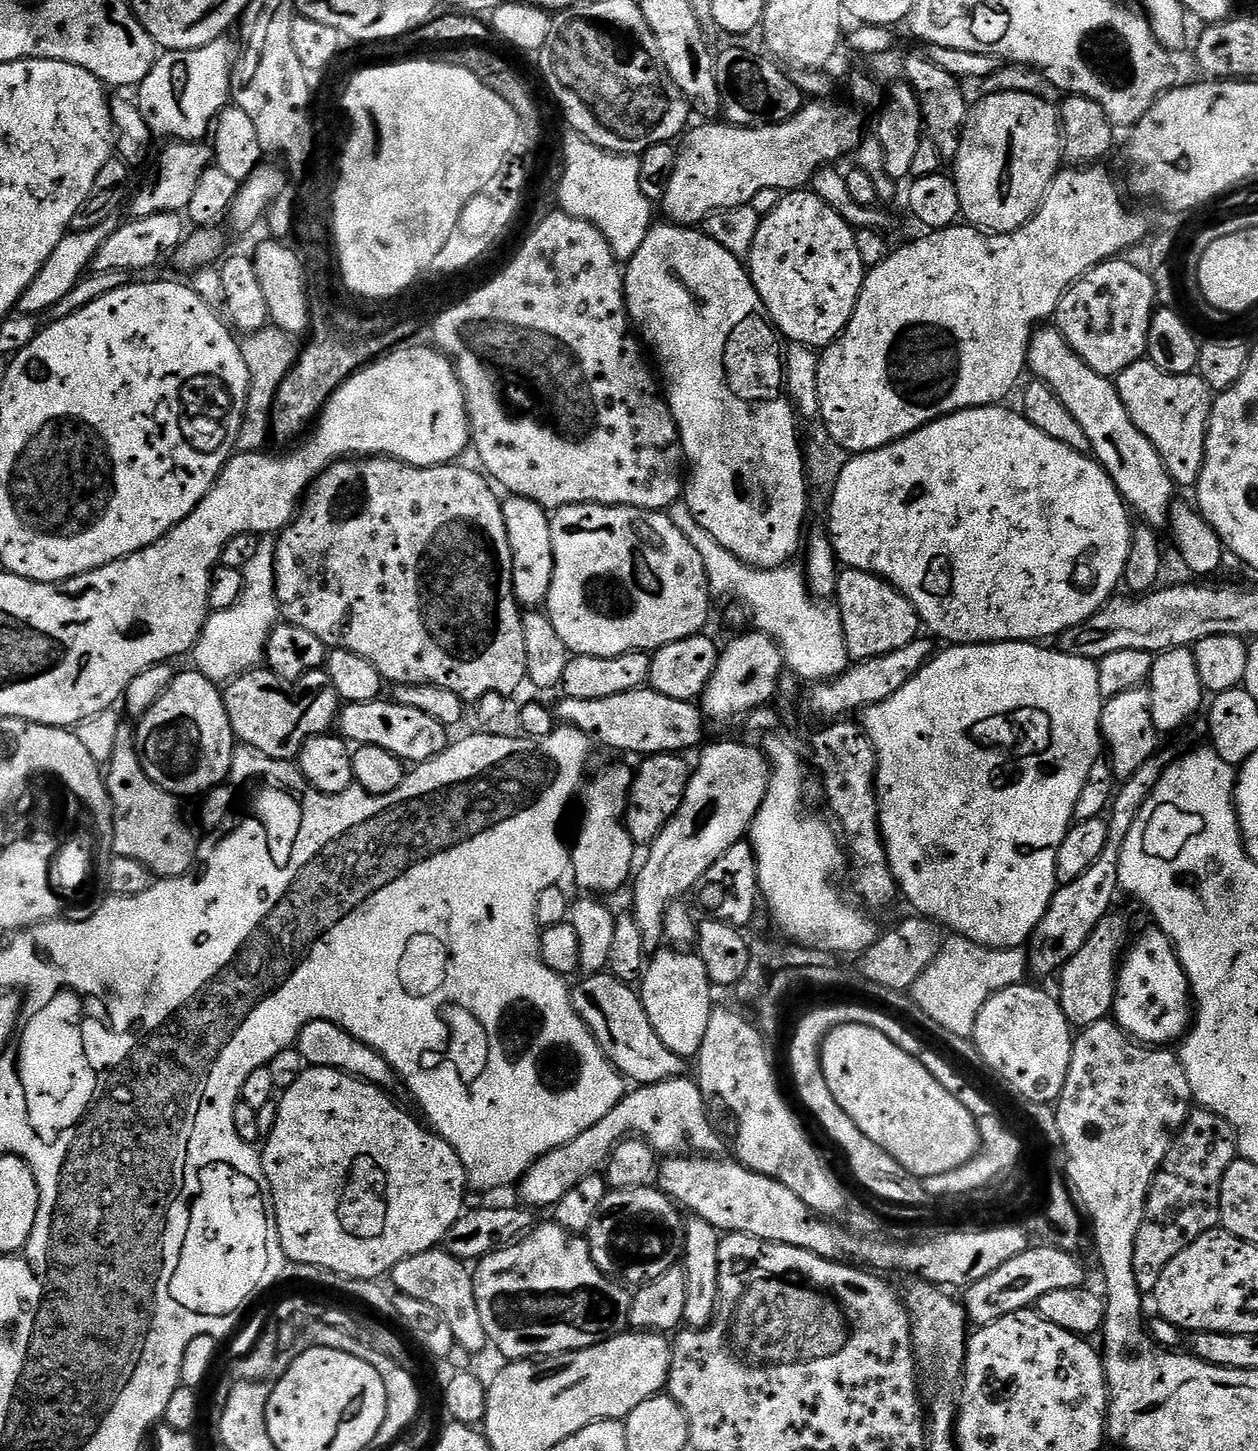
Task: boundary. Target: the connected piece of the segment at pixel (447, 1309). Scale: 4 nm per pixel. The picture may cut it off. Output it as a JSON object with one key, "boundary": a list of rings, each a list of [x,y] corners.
{"boundary":[[[434,1247],[429,1252],[414,1254],[398,1262],[398,1266],[394,1266],[390,1273],[391,1280],[399,1295],[413,1296],[422,1302],[430,1302],[430,1306],[434,1306],[434,1310],[438,1310],[438,1314],[446,1318],[450,1330],[454,1330],[456,1343],[466,1346],[468,1352],[479,1354],[483,1348],[489,1347],[486,1326],[482,1326],[478,1302],[474,1302],[472,1272],[465,1261],[454,1258],[439,1247]]]}

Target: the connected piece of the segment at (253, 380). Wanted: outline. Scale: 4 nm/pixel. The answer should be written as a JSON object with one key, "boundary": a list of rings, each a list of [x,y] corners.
{"boundary":[[[269,326],[247,333],[240,340],[240,353],[242,358],[246,358],[246,370],[250,370],[250,386],[242,404],[240,429],[234,448],[237,453],[258,452],[272,436],[274,394],[278,394],[278,386],[282,386],[282,378],[286,378],[286,374],[290,374],[290,370],[296,365],[298,344],[281,328]]]}

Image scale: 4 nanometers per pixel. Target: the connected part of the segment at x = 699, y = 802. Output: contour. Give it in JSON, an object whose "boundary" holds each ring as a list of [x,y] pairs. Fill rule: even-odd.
{"boundary":[[[736,740],[710,744],[699,753],[700,761],[691,769],[682,802],[647,849],[648,861],[639,865],[631,885],[630,914],[638,922],[638,930],[642,930],[642,946],[648,954],[655,953],[665,943],[666,910],[674,901],[687,897],[687,892],[689,895],[695,889],[698,878],[730,846],[741,843],[749,835],[752,819],[768,793],[770,765],[759,747],[751,748]]]}

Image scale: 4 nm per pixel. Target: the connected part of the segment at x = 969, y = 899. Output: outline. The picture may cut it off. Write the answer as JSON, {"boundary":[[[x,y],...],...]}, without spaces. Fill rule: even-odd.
{"boundary":[[[1006,640],[1006,641],[1003,641],[1003,642],[1001,642],[1001,643],[999,643],[999,644],[957,644],[957,645],[955,645],[955,646],[948,646],[948,647],[945,647],[945,649],[946,649],[946,650],[945,650],[945,652],[940,652],[940,651],[937,651],[937,652],[936,652],[936,653],[935,653],[935,655],[933,655],[933,657],[932,657],[932,659],[931,659],[931,660],[929,660],[929,661],[928,661],[928,663],[926,663],[926,664],[924,664],[924,665],[923,665],[923,666],[922,666],[922,670],[918,670],[918,674],[914,674],[914,678],[910,678],[910,682],[906,682],[906,686],[902,686],[902,690],[898,690],[898,694],[894,694],[894,695],[893,695],[893,696],[891,696],[891,697],[890,697],[890,698],[886,698],[886,702],[882,702],[882,703],[881,703],[881,704],[870,704],[870,705],[868,705],[868,707],[867,707],[867,708],[865,708],[865,709],[863,709],[863,712],[862,712],[862,717],[863,717],[863,716],[864,716],[864,720],[863,720],[863,719],[862,719],[862,727],[863,727],[863,730],[864,730],[864,733],[865,733],[865,734],[866,734],[866,735],[867,735],[867,736],[868,736],[868,737],[869,737],[869,738],[870,738],[870,742],[871,742],[871,743],[872,743],[872,745],[873,745],[873,746],[874,746],[874,750],[875,750],[875,751],[876,751],[876,797],[877,797],[877,798],[878,798],[878,799],[880,799],[880,833],[881,833],[881,834],[882,834],[882,838],[883,838],[883,839],[884,839],[884,853],[885,853],[885,854],[886,854],[886,858],[887,858],[887,859],[888,859],[888,862],[889,862],[889,864],[890,864],[890,870],[891,870],[891,871],[892,871],[892,873],[893,873],[893,874],[894,874],[894,878],[895,878],[895,879],[896,879],[896,886],[897,886],[897,889],[898,889],[898,892],[899,892],[899,895],[900,895],[900,896],[901,896],[901,897],[903,897],[903,896],[905,896],[905,898],[906,898],[906,899],[908,899],[908,900],[909,900],[909,902],[910,902],[910,903],[912,903],[912,904],[913,904],[913,906],[914,906],[914,907],[916,907],[916,908],[917,908],[917,910],[918,910],[918,911],[920,911],[920,912],[917,912],[917,913],[919,913],[919,915],[920,915],[920,916],[921,916],[921,917],[924,917],[924,918],[927,918],[927,919],[929,919],[929,920],[931,920],[931,921],[933,921],[933,922],[935,922],[935,923],[936,923],[936,924],[937,924],[937,925],[940,925],[940,926],[943,926],[943,927],[944,927],[944,928],[945,928],[945,929],[947,929],[947,928],[946,928],[946,927],[948,927],[948,928],[949,928],[949,929],[948,929],[948,930],[947,930],[947,931],[948,931],[948,932],[949,932],[949,933],[952,933],[952,934],[955,934],[955,935],[957,935],[957,936],[964,936],[964,937],[965,937],[965,938],[967,938],[967,940],[969,940],[969,941],[970,941],[970,942],[974,942],[974,943],[975,943],[975,944],[981,944],[981,945],[982,945],[982,946],[986,946],[986,947],[987,947],[987,948],[1020,948],[1020,947],[1021,947],[1021,946],[1024,946],[1024,945],[1027,945],[1027,943],[1028,943],[1028,941],[1029,941],[1029,940],[1031,940],[1031,938],[1032,938],[1032,935],[1033,935],[1033,934],[1034,934],[1034,930],[1035,930],[1035,929],[1036,929],[1036,927],[1037,927],[1037,926],[1038,926],[1038,922],[1042,922],[1042,918],[1043,918],[1043,917],[1044,917],[1044,915],[1046,915],[1046,914],[1047,914],[1047,913],[1048,913],[1048,907],[1049,907],[1049,906],[1051,906],[1051,905],[1052,905],[1052,897],[1053,897],[1053,896],[1055,896],[1055,894],[1056,894],[1056,890],[1057,890],[1057,887],[1058,887],[1058,881],[1057,881],[1057,878],[1056,878],[1056,859],[1057,859],[1057,858],[1058,858],[1058,846],[1062,846],[1062,838],[1066,838],[1066,834],[1067,834],[1067,833],[1068,833],[1068,829],[1069,829],[1069,828],[1071,828],[1071,827],[1072,827],[1072,825],[1073,825],[1073,823],[1074,823],[1074,817],[1075,817],[1075,816],[1076,816],[1076,815],[1077,815],[1077,813],[1076,813],[1076,814],[1075,814],[1075,812],[1076,812],[1076,803],[1078,803],[1078,802],[1079,802],[1079,800],[1080,800],[1080,799],[1082,799],[1082,798],[1083,798],[1083,796],[1084,796],[1084,787],[1086,787],[1086,786],[1087,786],[1087,784],[1088,784],[1088,779],[1090,779],[1090,778],[1091,778],[1091,776],[1092,776],[1092,771],[1094,771],[1094,770],[1095,770],[1095,768],[1096,768],[1096,759],[1098,759],[1098,758],[1099,758],[1099,756],[1100,756],[1100,752],[1101,752],[1101,756],[1102,756],[1102,737],[1101,737],[1101,734],[1100,734],[1100,719],[1101,719],[1101,718],[1102,718],[1102,710],[1103,710],[1103,709],[1104,709],[1104,701],[1105,701],[1105,698],[1104,698],[1104,697],[1103,697],[1103,696],[1102,696],[1102,694],[1101,694],[1101,693],[1100,693],[1100,692],[1099,692],[1099,670],[1098,670],[1098,668],[1097,668],[1097,661],[1095,661],[1095,660],[1086,660],[1086,659],[1083,659],[1083,658],[1077,658],[1077,657],[1074,657],[1074,656],[1071,656],[1071,655],[1070,655],[1070,654],[1066,654],[1066,653],[1065,653],[1065,652],[1061,652],[1061,651],[1059,651],[1059,650],[1057,650],[1057,649],[1056,649],[1056,648],[1055,648],[1055,647],[1052,647],[1052,648],[1053,648],[1053,649],[1052,649],[1052,648],[1044,648],[1044,647],[1048,647],[1048,646],[1041,646],[1041,645],[1040,645],[1040,644],[1039,644],[1039,643],[1036,643],[1036,642],[1021,642],[1021,641],[1019,641],[1019,640]]]}

